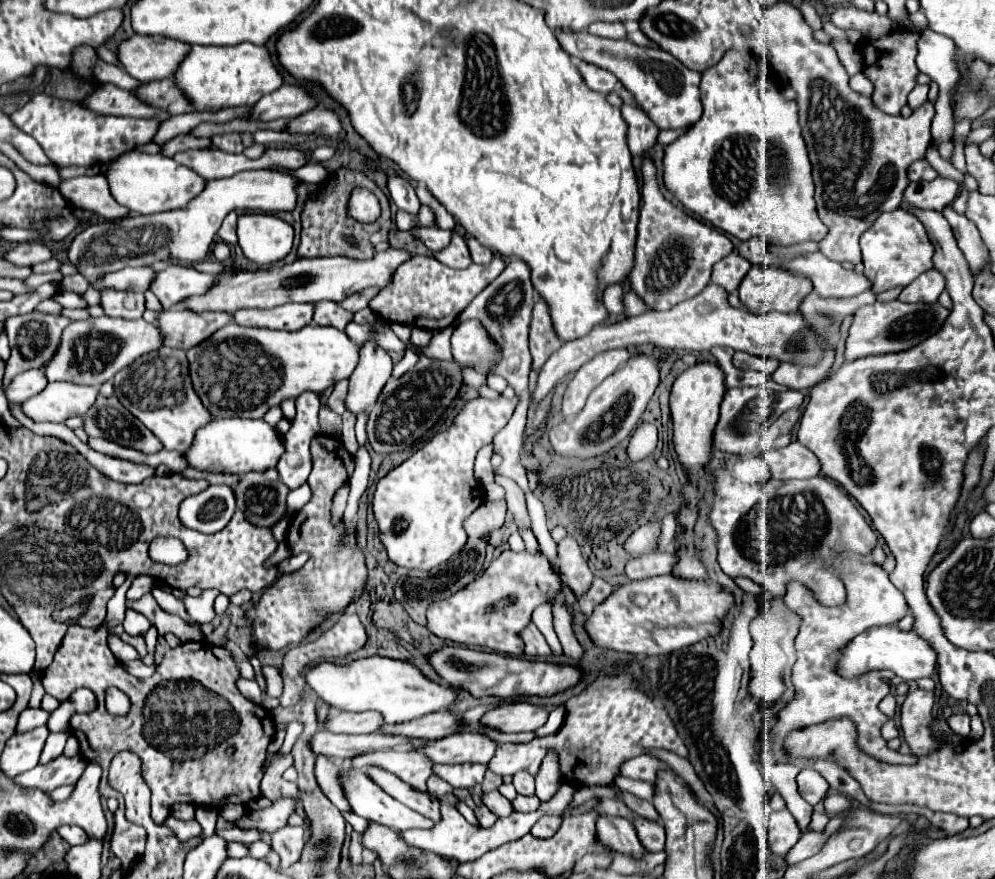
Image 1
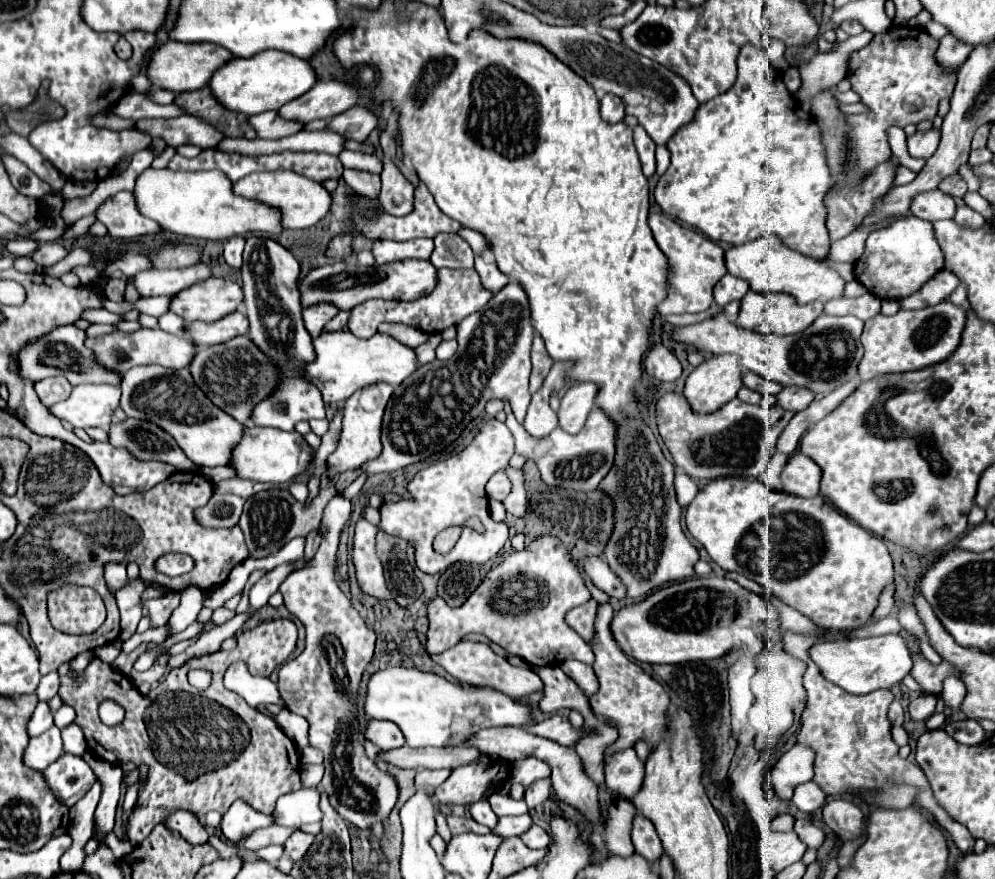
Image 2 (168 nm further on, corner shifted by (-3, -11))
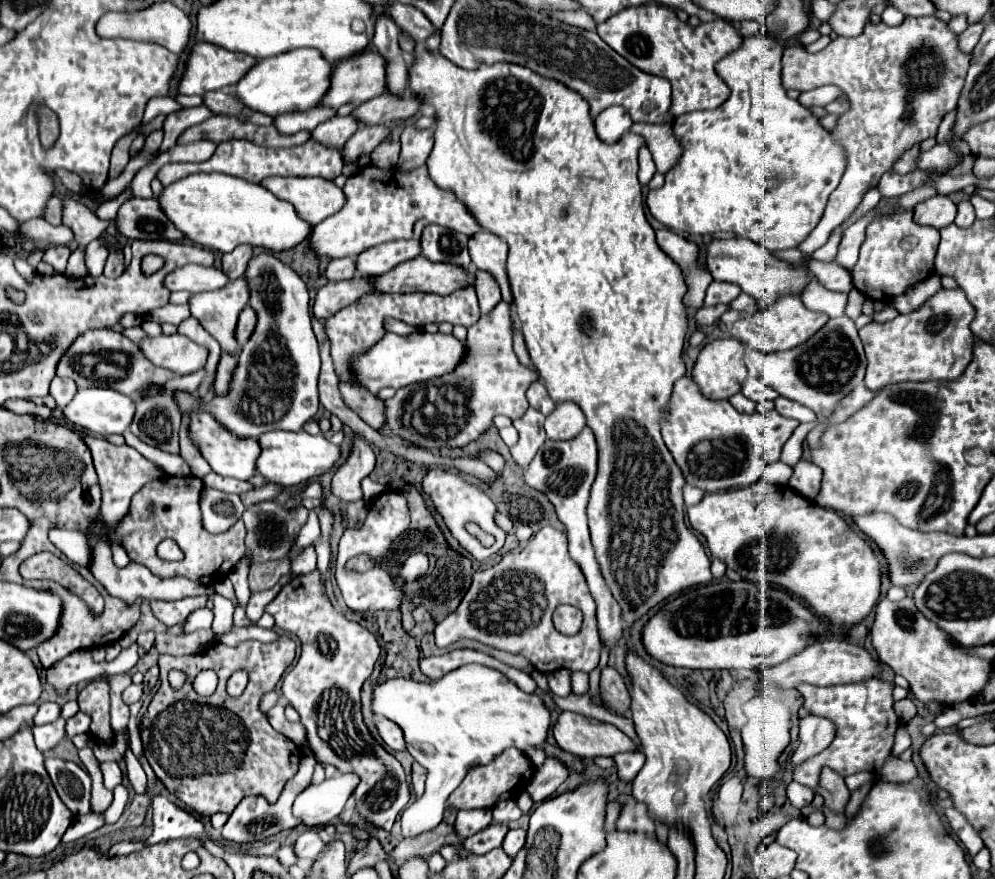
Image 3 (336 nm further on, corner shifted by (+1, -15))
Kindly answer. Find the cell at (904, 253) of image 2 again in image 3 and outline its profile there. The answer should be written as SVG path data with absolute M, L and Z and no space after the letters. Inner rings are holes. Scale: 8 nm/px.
M894 206L884 214L876 214L866 228L866 238L860 246L860 258L852 270L854 288L872 300L896 298L904 294L910 286L934 274L932 256L936 256L938 242L940 232L936 228L918 226L912 220L912 210Z

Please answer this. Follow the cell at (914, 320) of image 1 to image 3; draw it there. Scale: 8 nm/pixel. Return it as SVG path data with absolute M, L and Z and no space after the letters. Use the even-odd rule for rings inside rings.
M942 288L912 314L900 314L884 324L866 324L860 328L860 338L868 358L866 388L878 392L888 384L960 378L974 356L976 336L970 330L974 316L974 306L968 302L962 288Z

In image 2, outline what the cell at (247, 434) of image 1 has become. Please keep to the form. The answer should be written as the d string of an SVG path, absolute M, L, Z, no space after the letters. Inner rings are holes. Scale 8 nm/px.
M250 426L244 430L244 440L232 448L232 460L230 468L234 468L238 478L254 480L254 482L270 482L270 484L282 484L292 478L296 478L300 472L304 472L306 464L310 462L314 450L304 442L302 434L298 432L284 432L276 428L260 428Z

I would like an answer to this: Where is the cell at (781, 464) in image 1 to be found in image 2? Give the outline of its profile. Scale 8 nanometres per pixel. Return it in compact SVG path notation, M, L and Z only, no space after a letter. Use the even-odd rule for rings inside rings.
M794 452L780 474L782 492L802 496L802 498L816 496L820 486L820 476L822 470L814 460L810 460L802 452Z

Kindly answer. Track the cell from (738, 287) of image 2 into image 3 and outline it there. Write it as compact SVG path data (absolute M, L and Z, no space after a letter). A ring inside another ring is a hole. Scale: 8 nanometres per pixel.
M712 282L706 288L706 296L704 296L704 306L716 306L716 304L730 304L738 294L740 294L740 286L730 284L730 282Z

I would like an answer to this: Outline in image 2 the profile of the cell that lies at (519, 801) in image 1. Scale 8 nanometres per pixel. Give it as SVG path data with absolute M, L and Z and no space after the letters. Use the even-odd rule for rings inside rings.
M528 812L522 814L522 816L504 816L504 818L500 818L500 822L494 828L494 832L504 836L504 838L522 836L532 824L534 824L534 820L532 820L532 816Z

